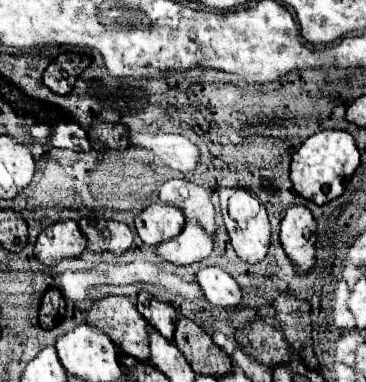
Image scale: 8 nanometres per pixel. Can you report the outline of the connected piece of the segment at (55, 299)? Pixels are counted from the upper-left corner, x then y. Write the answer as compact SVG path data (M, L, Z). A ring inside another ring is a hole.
M49 286L47 292L41 298L39 308L39 324L43 328L53 328L57 324L57 318L65 312L65 298L57 286Z

